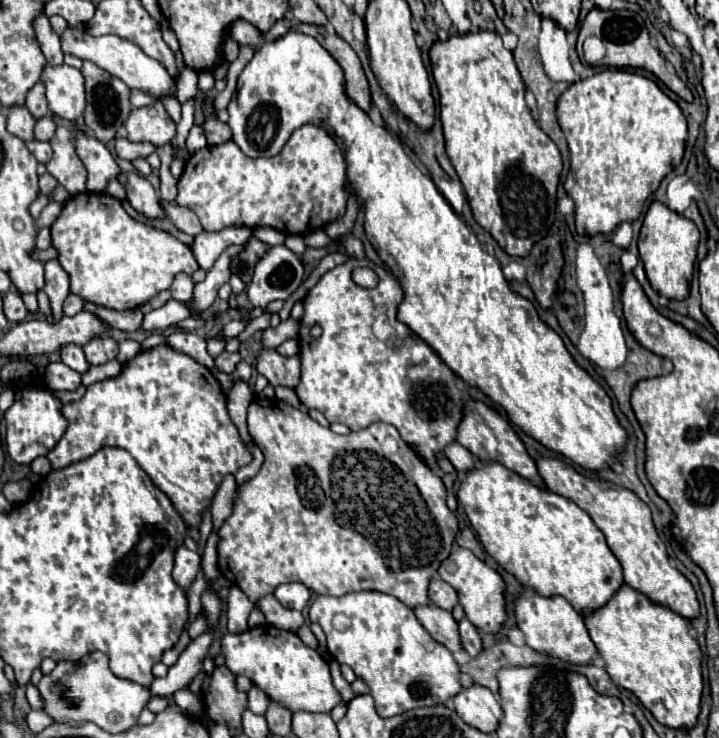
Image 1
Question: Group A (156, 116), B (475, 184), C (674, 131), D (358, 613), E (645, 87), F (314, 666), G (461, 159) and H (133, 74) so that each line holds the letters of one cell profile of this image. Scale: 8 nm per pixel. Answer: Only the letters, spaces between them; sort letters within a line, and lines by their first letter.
A
B G
C E
D
F
H

